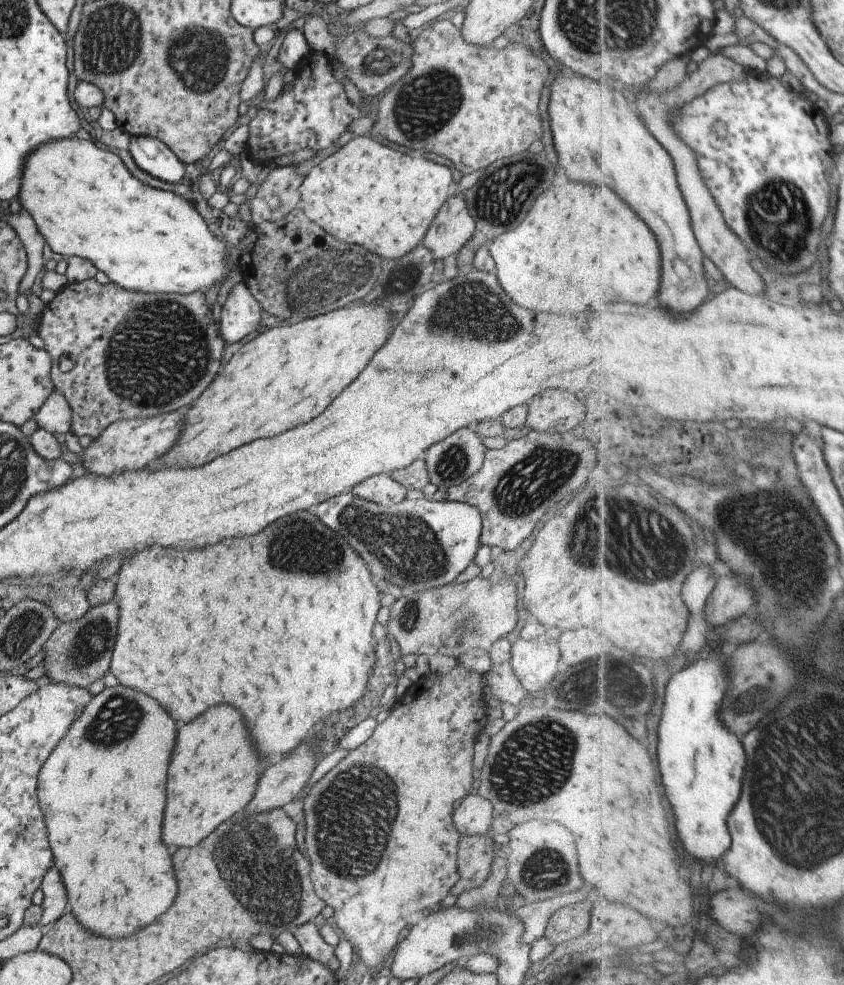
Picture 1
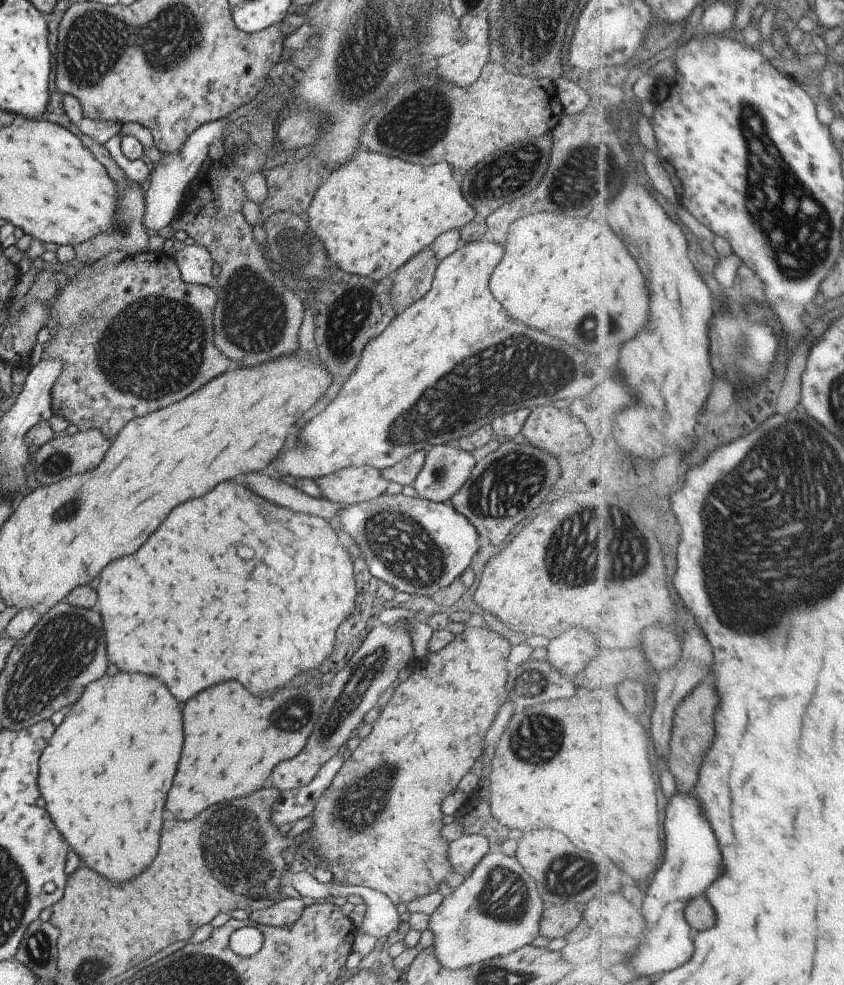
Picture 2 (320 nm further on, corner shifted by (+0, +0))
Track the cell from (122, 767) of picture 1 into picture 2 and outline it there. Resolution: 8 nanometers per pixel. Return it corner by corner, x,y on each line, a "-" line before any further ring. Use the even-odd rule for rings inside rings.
117,672
113,676
105,674
103,678
91,682
89,686
85,686
79,700
69,708
63,722
55,728
55,732
51,736
51,742
47,742
46,747
41,751
38,758
38,777
36,780
39,792
41,792
40,798
43,798
43,806
45,806
47,814
53,818
55,828
69,842
69,846
77,852
81,862
85,862
89,868
93,868
95,872
103,874
109,880
125,882
125,880
137,876
153,860
153,856
157,852
157,846
159,846
157,838
159,838
159,828
161,828
161,810
163,810
165,794
167,794
167,790
171,786
171,778
175,774
175,766
177,766
177,760
179,760
179,750
181,750
181,710
179,710
177,700
169,694
169,690
165,690
163,682
159,682
153,676
145,676
145,674
-
105,678
141,678
141,680
105,680

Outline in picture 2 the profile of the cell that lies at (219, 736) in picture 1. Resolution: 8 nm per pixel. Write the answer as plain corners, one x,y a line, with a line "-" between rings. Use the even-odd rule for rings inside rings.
231,680
231,682
221,682
221,684
215,684
207,690
201,690
199,694
195,694
193,698
189,698
185,704
183,704
183,748
181,748
181,758
179,758
179,766
177,766
177,772
173,776
173,784
169,788
169,794
167,794
167,802
165,802
165,808
177,818
177,820
189,820
193,816
197,816
201,810
205,810
207,806
211,804
219,804
219,802
225,802
225,800
231,800
231,798
237,798
237,796
247,796
255,790
259,790
265,782
265,778
271,774
273,767
281,761
292,759
299,754
299,751
305,746
308,741
309,735
312,733
313,727
318,721
320,716
320,710
324,706
326,689
319,685
317,680
303,680
299,686
285,686
285,688
279,688
275,694
271,694
269,698
257,698
251,696
239,682

